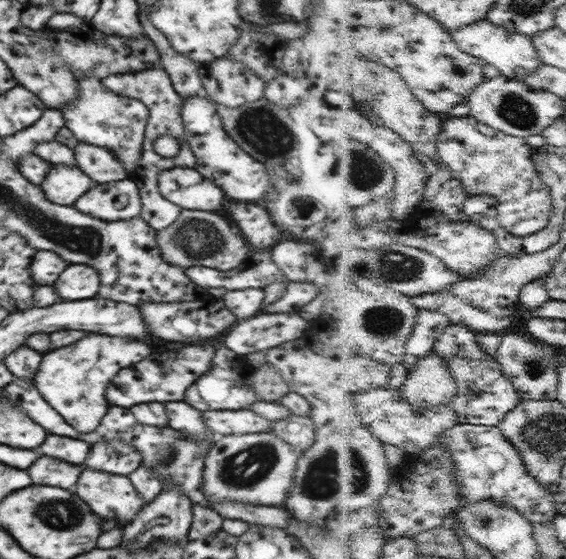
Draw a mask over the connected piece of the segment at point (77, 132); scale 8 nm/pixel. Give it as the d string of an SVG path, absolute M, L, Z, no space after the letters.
M77 78L77 96L60 107L68 128L80 143L94 144L110 149L122 163L126 173L132 176L140 162L145 129L149 122L148 107L142 101L119 96L103 88L97 78Z

